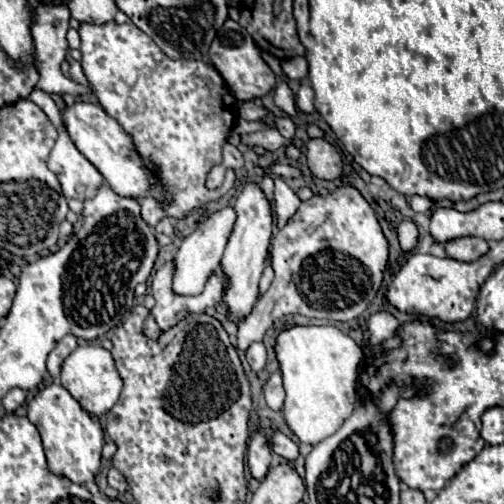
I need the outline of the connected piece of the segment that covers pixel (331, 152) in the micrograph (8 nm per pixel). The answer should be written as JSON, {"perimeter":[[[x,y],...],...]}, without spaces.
{"perimeter":[[[309,138],[307,164],[311,172],[323,180],[335,180],[343,170],[341,154],[325,138]]]}

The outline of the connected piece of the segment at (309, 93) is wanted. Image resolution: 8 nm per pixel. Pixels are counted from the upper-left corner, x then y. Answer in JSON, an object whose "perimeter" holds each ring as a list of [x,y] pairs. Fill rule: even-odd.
{"perimeter":[[[307,82],[301,84],[299,92],[297,92],[297,108],[305,114],[311,114],[315,108],[313,108],[313,90]]]}

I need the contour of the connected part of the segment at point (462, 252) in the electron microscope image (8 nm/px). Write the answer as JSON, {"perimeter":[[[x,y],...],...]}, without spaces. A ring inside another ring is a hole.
{"perimeter":[[[457,238],[445,244],[445,252],[453,260],[461,262],[475,262],[481,256],[485,256],[489,250],[487,242],[481,238]]]}

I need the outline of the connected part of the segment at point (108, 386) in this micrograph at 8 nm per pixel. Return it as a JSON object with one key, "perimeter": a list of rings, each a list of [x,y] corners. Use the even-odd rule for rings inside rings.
{"perimeter":[[[81,344],[77,346],[61,366],[61,384],[71,392],[71,396],[95,418],[109,412],[115,400],[119,398],[123,380],[115,372],[115,362],[111,360],[111,352],[101,344]]]}

